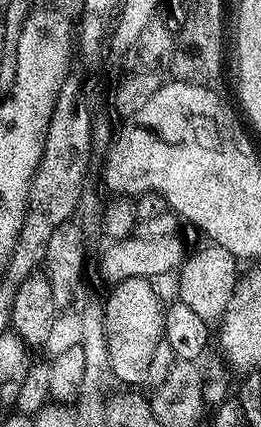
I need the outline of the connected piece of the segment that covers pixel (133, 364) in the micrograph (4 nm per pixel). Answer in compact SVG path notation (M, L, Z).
M127 277L111 286L112 294L103 302L106 347L110 351L113 378L124 387L144 385L154 350L164 340L165 302L160 302L156 289L147 277Z

